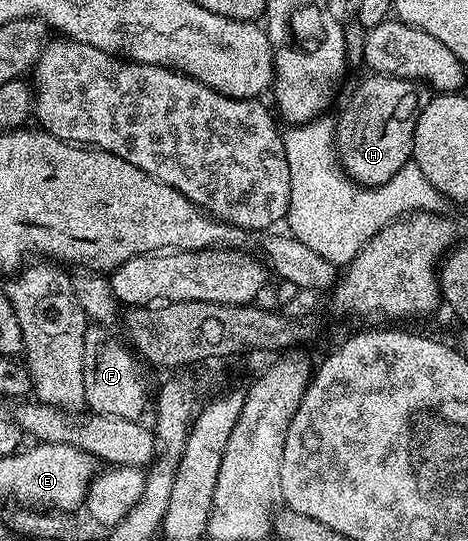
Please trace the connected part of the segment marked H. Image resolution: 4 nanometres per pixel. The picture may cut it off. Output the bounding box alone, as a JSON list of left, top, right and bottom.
[334,73,432,186]

